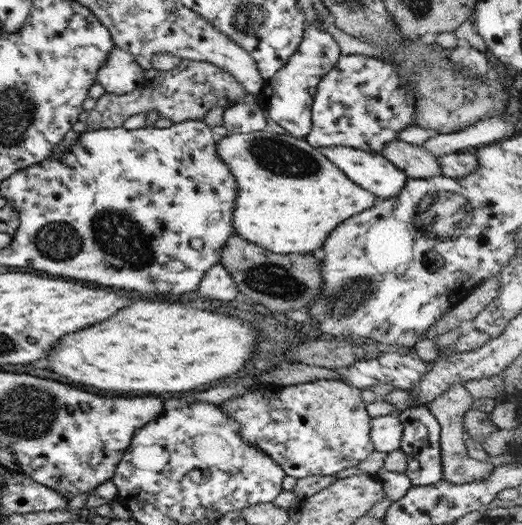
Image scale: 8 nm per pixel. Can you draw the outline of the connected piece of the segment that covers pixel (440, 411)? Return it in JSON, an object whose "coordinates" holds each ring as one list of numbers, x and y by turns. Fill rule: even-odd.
{"coordinates":[[454,384,446,388,439,396,430,400,426,407,431,411,435,420,440,426,440,459,441,459,441,480,451,484,467,484,475,480,483,480,489,476,494,468,490,461,477,461,471,459,463,445,462,418,472,406,471,395,462,384]]}

